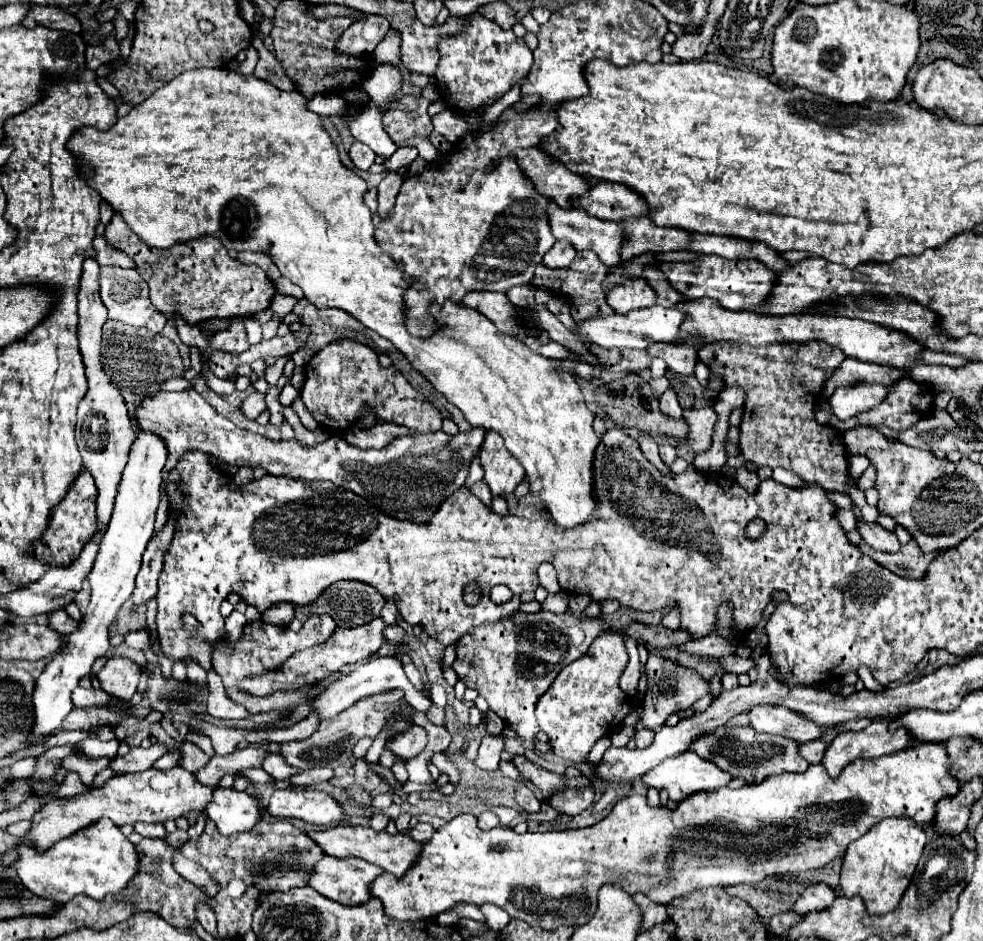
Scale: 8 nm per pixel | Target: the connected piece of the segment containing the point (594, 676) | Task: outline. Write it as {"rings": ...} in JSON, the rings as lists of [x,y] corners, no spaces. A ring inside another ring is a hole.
{"rings":[[[601,633],[589,647],[587,655],[573,661],[553,681],[549,691],[539,699],[535,715],[541,731],[547,733],[553,753],[571,763],[581,763],[595,741],[617,729],[627,715],[631,701],[619,687],[619,677],[629,663],[621,635]]]}

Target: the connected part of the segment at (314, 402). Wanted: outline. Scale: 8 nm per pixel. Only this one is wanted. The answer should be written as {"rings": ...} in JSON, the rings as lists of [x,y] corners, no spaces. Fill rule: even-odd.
{"rings":[[[333,341],[319,353],[311,357],[305,367],[305,385],[301,389],[301,399],[329,433],[339,433],[351,425],[363,403],[369,403],[377,409],[377,417],[389,423],[405,425],[419,433],[431,433],[441,429],[441,413],[417,393],[405,375],[395,367],[381,367],[377,361],[377,351],[361,345],[357,341]]]}

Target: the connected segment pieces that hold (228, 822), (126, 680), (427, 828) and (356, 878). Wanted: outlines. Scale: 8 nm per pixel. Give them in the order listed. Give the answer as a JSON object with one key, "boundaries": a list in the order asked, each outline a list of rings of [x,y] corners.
{"boundaries":[[[[217,787],[213,791],[213,801],[207,805],[207,817],[215,821],[223,835],[235,835],[253,829],[253,825],[261,821],[263,809],[259,801],[245,791]]],[[[109,657],[103,669],[97,673],[97,681],[103,691],[129,701],[139,685],[141,667],[127,657]]],[[[425,821],[417,823],[417,825],[411,829],[411,837],[413,837],[415,841],[419,841],[419,843],[429,841],[429,837],[433,837],[433,833],[435,833],[435,827],[433,827],[431,823],[425,823]]],[[[323,857],[315,865],[315,873],[309,879],[309,887],[337,903],[361,905],[369,901],[371,883],[381,873],[381,867],[355,857]]]]}

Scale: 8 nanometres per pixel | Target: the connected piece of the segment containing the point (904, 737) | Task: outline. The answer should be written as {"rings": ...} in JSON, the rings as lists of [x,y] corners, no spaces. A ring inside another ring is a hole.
{"rings":[[[877,719],[861,731],[845,731],[837,735],[823,755],[823,767],[827,769],[829,777],[839,777],[841,769],[859,757],[875,759],[899,753],[907,747],[911,747],[911,739],[903,729],[891,735],[887,731],[887,721]]]}

